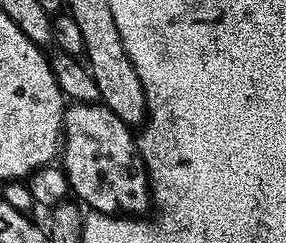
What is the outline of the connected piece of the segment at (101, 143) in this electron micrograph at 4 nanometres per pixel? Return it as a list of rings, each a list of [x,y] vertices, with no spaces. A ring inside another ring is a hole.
[[[101,102],[75,104],[63,113],[63,139],[61,141],[61,167],[67,175],[74,199],[92,212],[103,212],[107,216],[142,217],[152,207],[151,181],[139,155],[137,136],[134,131],[113,114]]]

